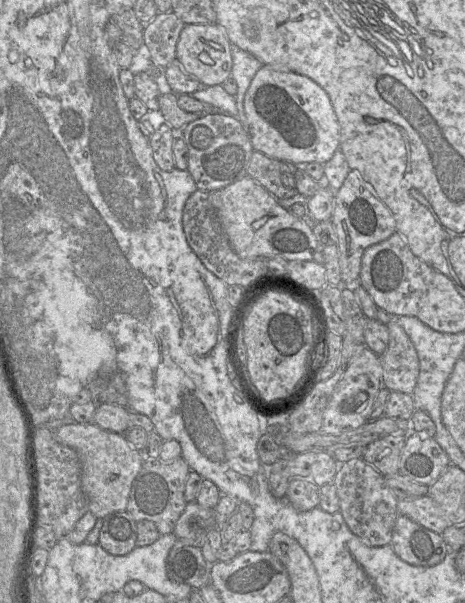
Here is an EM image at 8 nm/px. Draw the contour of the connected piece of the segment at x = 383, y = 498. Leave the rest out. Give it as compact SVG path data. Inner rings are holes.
M361 457L343 462L333 484L339 499L339 511L349 529L371 546L390 545L396 519L398 499L385 483L385 477Z

